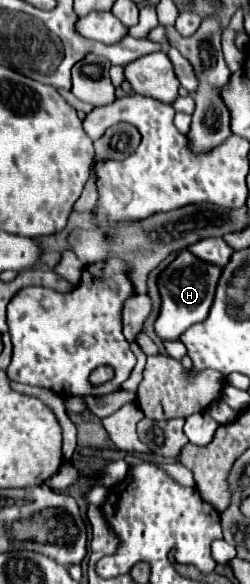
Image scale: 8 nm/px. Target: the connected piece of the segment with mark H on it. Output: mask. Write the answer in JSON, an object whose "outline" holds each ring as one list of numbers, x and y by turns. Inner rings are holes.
{"outline":[[182,250,168,264,168,268,164,268,160,272,158,290,162,296,162,306,160,306,160,314,154,322,154,332,162,340,178,340,186,328,190,328,196,322,202,322,208,316,220,270,222,270,220,266,206,264,206,262,198,260,196,256,192,256,188,250]]}

